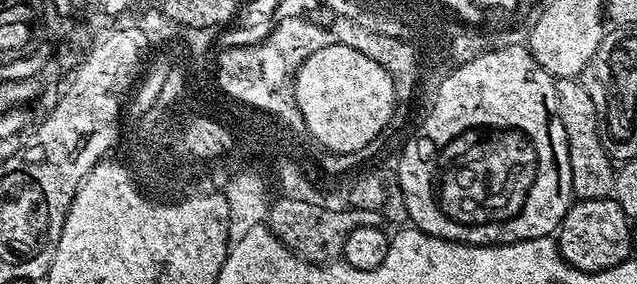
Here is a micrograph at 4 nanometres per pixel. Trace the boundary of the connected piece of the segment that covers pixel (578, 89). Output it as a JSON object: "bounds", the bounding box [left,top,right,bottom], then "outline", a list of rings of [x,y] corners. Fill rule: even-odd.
{"bounds":[555,78,615,199],"outline":[[[580,78],[557,79],[555,97],[559,109],[559,121],[563,121],[563,133],[567,133],[567,149],[571,161],[571,185],[574,196],[582,199],[607,199],[613,194],[615,185],[614,160],[605,149],[601,120],[595,113],[595,104]]]}

